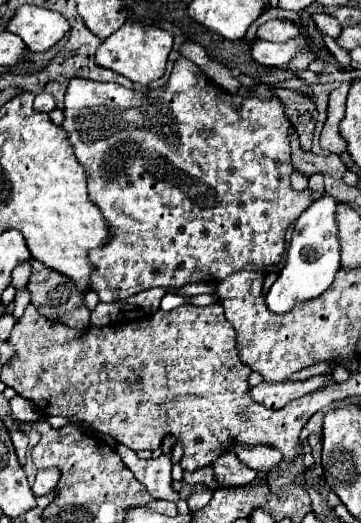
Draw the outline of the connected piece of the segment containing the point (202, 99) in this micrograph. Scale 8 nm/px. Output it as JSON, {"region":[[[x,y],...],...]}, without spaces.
{"region":[[[181,56],[165,86],[149,90],[149,92],[135,92],[127,90],[119,84],[103,84],[95,80],[83,80],[83,78],[71,78],[65,94],[65,122],[63,128],[69,132],[69,142],[75,148],[75,156],[79,164],[87,168],[89,174],[89,198],[101,208],[109,230],[111,230],[111,242],[103,248],[91,250],[91,262],[95,264],[91,286],[99,294],[103,302],[117,302],[127,300],[143,290],[155,288],[155,286],[185,286],[189,282],[221,282],[233,272],[241,270],[253,270],[253,272],[265,272],[271,266],[277,266],[285,252],[285,232],[293,220],[297,220],[303,210],[311,206],[311,196],[307,190],[295,192],[289,184],[289,176],[293,172],[291,166],[291,142],[289,142],[289,116],[285,112],[285,106],[275,96],[269,100],[259,98],[243,98],[237,94],[229,94],[215,82],[211,82],[205,72],[191,62],[189,58]]]}

